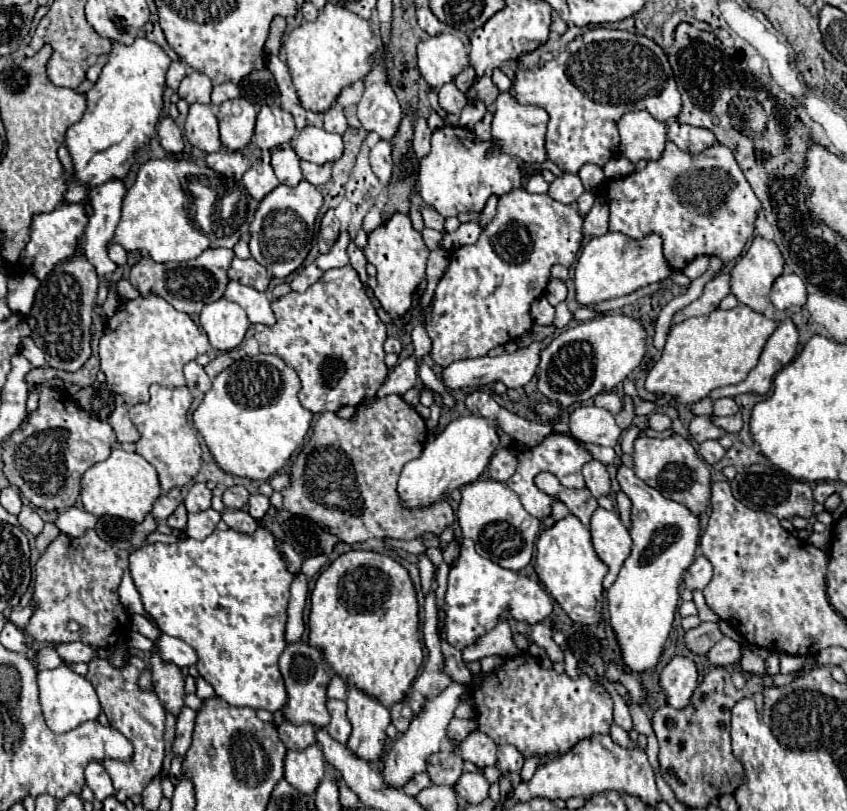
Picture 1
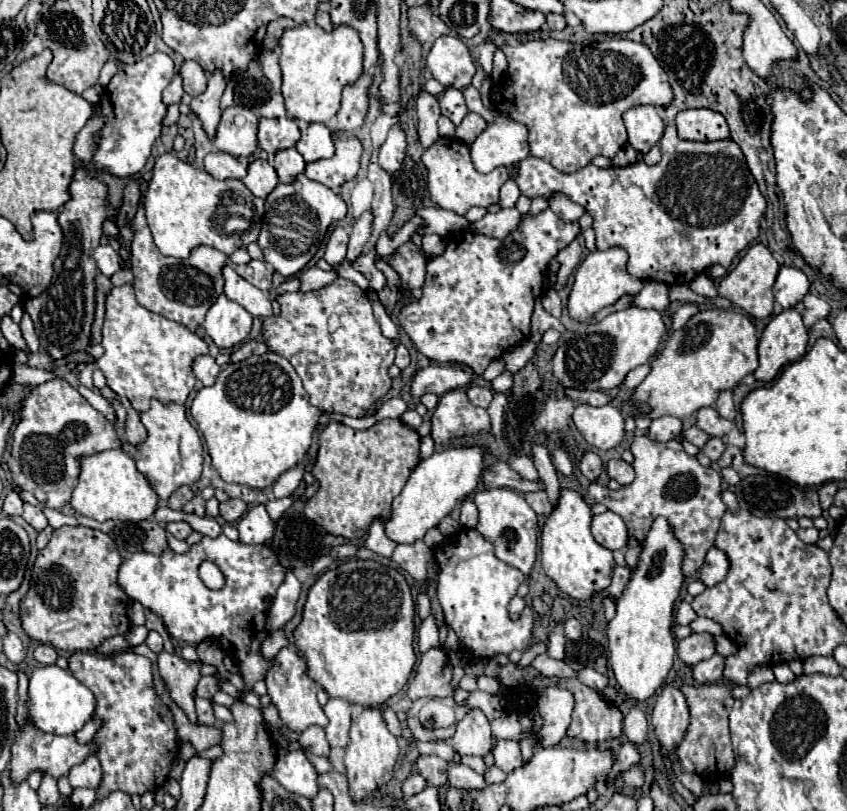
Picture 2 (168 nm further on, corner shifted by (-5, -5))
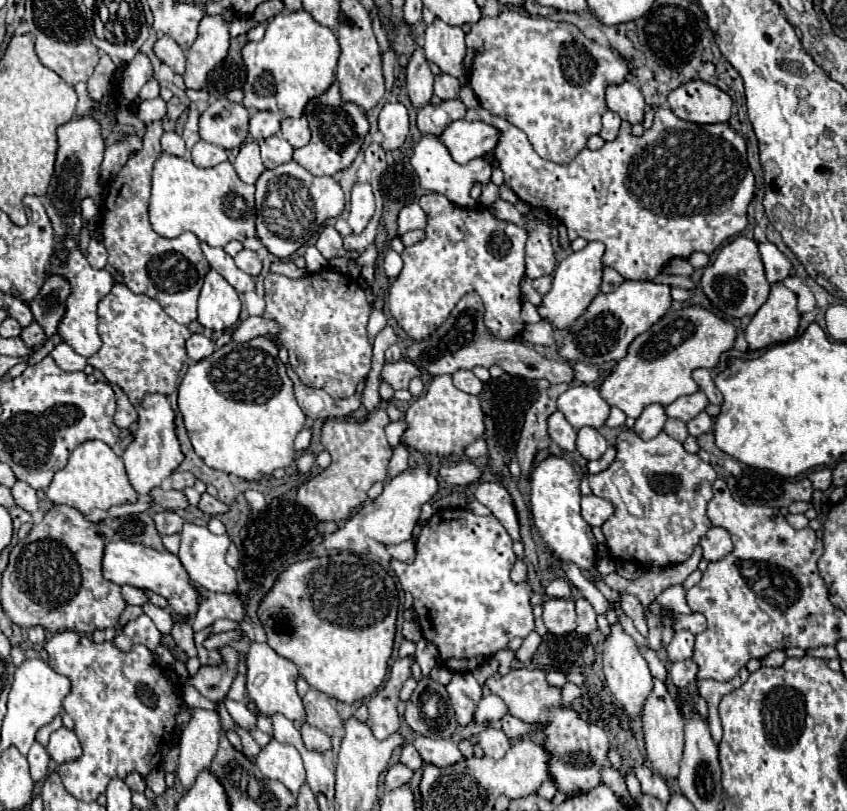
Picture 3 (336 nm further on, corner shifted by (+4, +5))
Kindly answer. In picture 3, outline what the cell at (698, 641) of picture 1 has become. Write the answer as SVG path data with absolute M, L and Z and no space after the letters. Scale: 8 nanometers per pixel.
M686 630L676 632L672 642L668 644L666 652L668 652L668 660L670 662L692 658L692 652L694 652L694 634L686 632Z

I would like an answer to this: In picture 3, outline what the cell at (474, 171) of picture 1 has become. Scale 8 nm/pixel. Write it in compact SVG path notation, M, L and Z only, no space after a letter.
M422 136L422 140L414 146L414 154L410 158L410 164L412 164L412 168L420 180L420 186L424 190L444 194L448 200L452 200L458 206L466 206L466 198L470 196L472 184L474 182L480 182L480 184L490 182L490 172L492 172L490 162L484 158L470 160L468 164L456 164L438 136Z

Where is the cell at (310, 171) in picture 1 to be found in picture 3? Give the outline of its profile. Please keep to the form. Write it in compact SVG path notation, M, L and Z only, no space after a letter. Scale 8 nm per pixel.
M334 82L324 94L308 102L304 116L308 120L312 138L306 146L294 150L294 160L316 176L334 176L336 172L348 168L358 156L364 144L364 136L370 130L366 112L360 106L354 106L354 102L342 102L340 88Z

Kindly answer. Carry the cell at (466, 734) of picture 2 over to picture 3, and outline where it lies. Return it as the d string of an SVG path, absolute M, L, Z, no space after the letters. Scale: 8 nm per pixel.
M456 672L446 686L450 702L456 710L456 720L460 726L468 726L472 722L472 714L476 704L482 698L482 688L470 672Z

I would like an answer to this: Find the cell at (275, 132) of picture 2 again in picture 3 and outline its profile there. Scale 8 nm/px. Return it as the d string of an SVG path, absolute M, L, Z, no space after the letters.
M252 112L250 134L254 140L264 140L280 132L280 118L272 112Z

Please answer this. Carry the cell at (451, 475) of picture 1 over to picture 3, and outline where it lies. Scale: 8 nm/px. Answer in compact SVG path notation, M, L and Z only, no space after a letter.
M426 464L408 468L396 478L388 480L384 484L384 492L376 500L366 502L358 512L354 512L346 520L344 528L338 528L324 540L324 546L328 550L336 548L336 550L350 550L354 554L366 554L368 550L362 550L362 546L366 546L366 538L372 538L380 544L400 544L412 536L414 524L418 522L420 516L420 506L424 502L430 502L436 492L438 492L438 480L430 476Z

